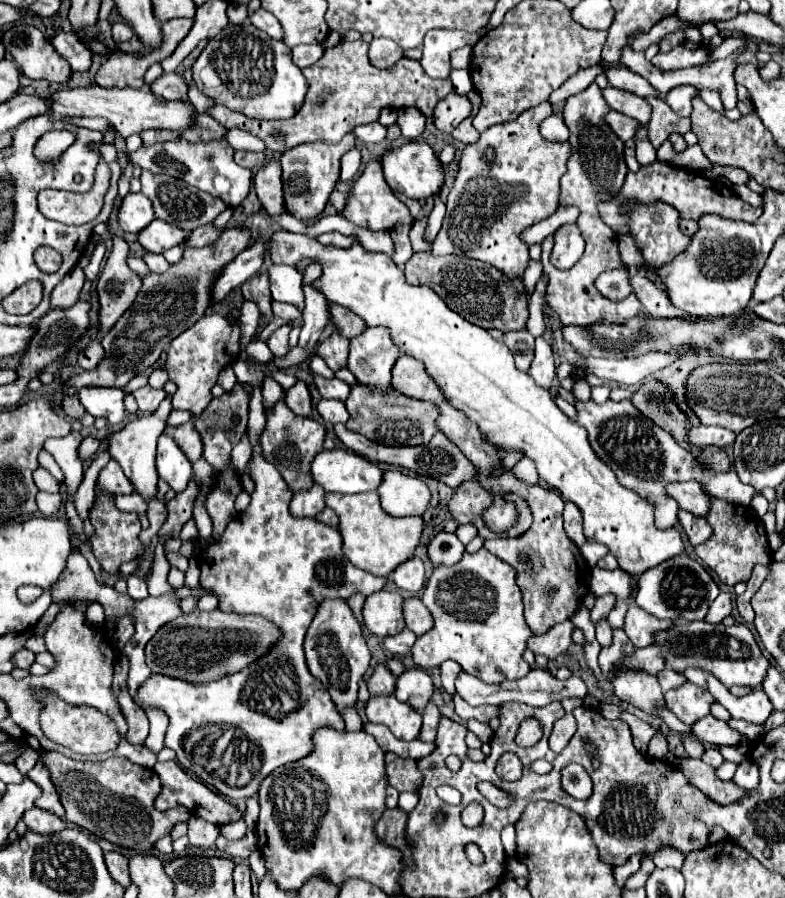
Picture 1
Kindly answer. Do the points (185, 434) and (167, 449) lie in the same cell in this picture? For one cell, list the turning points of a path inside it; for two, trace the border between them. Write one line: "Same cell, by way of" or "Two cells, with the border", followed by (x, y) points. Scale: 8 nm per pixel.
Two cells, with the border (164, 433), (171, 435), (176, 440), (178, 447), (182, 449), (184, 455), (186, 455), (186, 457), (193, 464)

